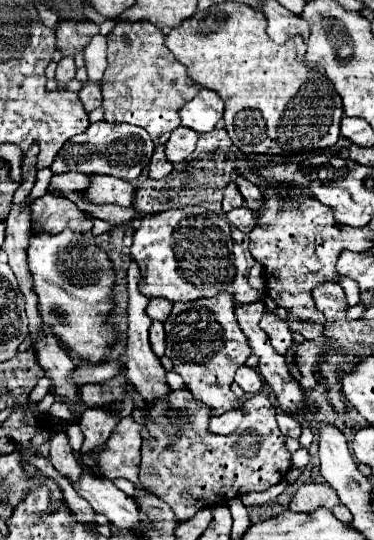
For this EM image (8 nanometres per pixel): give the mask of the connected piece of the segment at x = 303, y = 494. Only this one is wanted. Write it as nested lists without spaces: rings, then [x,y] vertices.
[[[301,485],[289,505],[289,509],[295,513],[313,513],[317,507],[327,507],[335,513],[337,519],[351,523],[351,511],[339,501],[337,493],[329,485]]]

